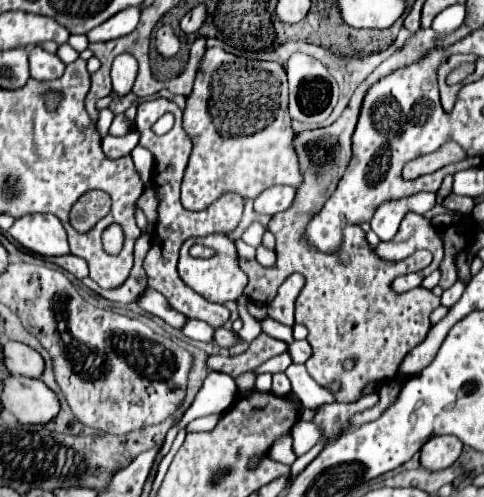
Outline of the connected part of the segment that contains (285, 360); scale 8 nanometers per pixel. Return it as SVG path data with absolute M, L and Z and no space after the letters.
M281 353L281 355L277 355L277 357L271 357L269 363L263 363L263 365L257 367L255 371L257 371L257 373L265 373L265 371L269 371L269 373L279 373L279 371L285 371L291 363L293 363L291 355L289 355L289 353Z

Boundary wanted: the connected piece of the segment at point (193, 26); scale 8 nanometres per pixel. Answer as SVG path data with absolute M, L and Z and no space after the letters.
M199 3L183 17L183 33L197 33L199 27L205 23L205 19L207 19L207 7L205 3Z

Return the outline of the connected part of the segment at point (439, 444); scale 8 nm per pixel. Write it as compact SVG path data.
M441 435L429 439L421 449L421 467L427 471L443 471L461 455L463 443L457 437Z

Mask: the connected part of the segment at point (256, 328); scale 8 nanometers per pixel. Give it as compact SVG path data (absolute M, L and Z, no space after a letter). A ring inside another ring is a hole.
M239 305L239 315L243 319L243 329L239 331L239 337L245 343L251 343L251 339L255 339L261 333L261 323L247 313L247 307L245 305Z

